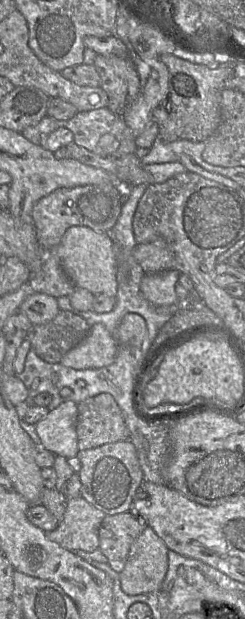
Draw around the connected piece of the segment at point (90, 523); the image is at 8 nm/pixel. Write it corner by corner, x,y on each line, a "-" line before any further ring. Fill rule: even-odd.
82,496
69,499
63,518
59,521
57,528
45,532
46,537
69,551
93,552
99,548
99,528
105,516
103,511
91,505

